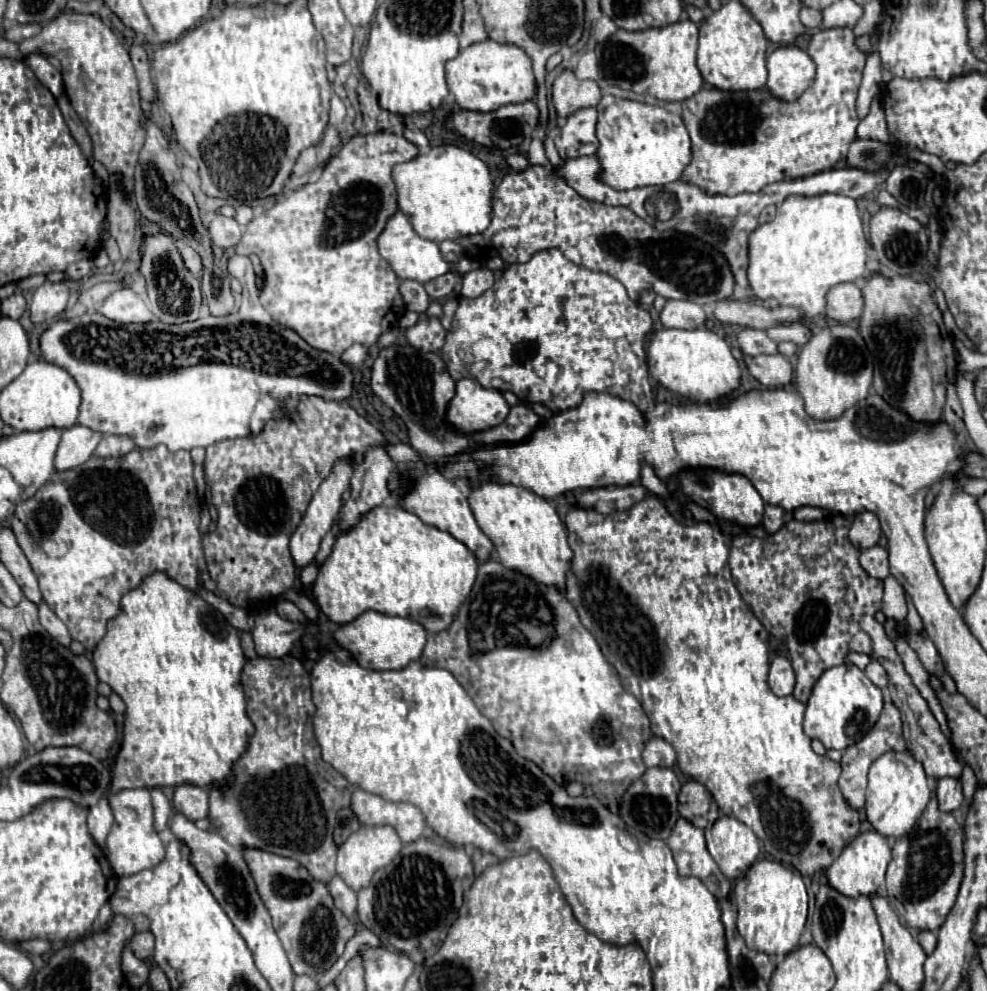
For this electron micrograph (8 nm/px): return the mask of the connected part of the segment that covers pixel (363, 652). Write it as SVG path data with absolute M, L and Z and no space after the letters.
M368 610L362 612L356 620L340 626L334 632L334 640L346 648L352 658L368 670L400 670L412 660L418 660L424 644L426 644L426 630L410 620L410 618L398 618L398 616L384 616L380 612Z

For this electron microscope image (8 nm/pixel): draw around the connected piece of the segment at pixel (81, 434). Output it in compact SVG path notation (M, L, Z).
M76 424L64 430L56 452L56 460L54 460L56 470L68 470L84 464L84 460L88 460L94 454L102 436L104 436L102 432L90 430L88 426L82 426L82 424Z

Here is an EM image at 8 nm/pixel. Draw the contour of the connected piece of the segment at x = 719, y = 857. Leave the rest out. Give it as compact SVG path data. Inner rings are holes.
M720 816L712 826L708 850L722 874L730 880L738 880L756 860L760 844L746 824L730 816Z

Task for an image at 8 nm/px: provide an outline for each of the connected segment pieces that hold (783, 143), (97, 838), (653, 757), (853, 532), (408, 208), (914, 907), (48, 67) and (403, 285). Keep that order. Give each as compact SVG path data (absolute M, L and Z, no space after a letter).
M829 28L814 34L808 54L818 62L816 80L794 102L774 98L768 88L736 92L702 88L696 96L682 102L682 118L692 138L692 160L682 174L682 182L694 184L712 196L734 196L742 192L760 192L772 182L804 178L830 170L838 160L846 158L850 142L857 137L856 129L860 122L856 112L856 94L862 82L866 54L856 48L855 35L850 28Z
M104 796L104 800L100 800L100 804L92 806L88 810L88 830L92 840L100 846L102 852L106 852L106 836L112 828L112 810L108 804L108 798Z
M652 736L644 750L642 750L642 758L644 758L644 764L650 768L650 766L664 766L664 768L672 768L674 762L676 762L676 752L674 748L670 746L670 742L666 742L664 738L658 738L658 736Z
M862 512L854 518L852 522L852 528L850 528L850 542L860 548L860 550L866 550L866 548L872 548L878 544L878 538L882 536L882 530L880 530L880 522L878 518L872 514L872 512Z
M454 144L432 148L414 160L396 164L392 168L396 184L398 208L408 216L414 232L432 242L484 232L492 218L492 176L488 166L472 152Z
M932 796L918 826L908 834L908 850L902 850L902 840L896 840L892 862L886 872L886 890L890 904L904 918L906 926L918 930L938 930L956 902L956 894L964 876L964 828L952 814L936 808Z
M30 54L30 56L26 58L26 64L34 70L36 78L38 78L56 98L60 98L60 96L64 94L60 72L58 72L42 54Z
M400 280L400 294L406 302L406 308L412 312L424 312L430 304L430 298L424 290L424 286L416 280Z

